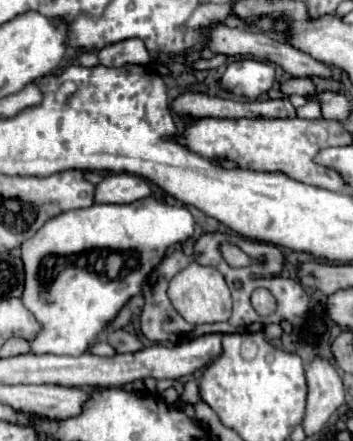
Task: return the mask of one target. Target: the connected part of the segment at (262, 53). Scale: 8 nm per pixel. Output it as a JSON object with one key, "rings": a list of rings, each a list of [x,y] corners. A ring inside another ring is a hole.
{"rings":[[[218,25],[216,29],[212,29],[208,43],[210,43],[210,49],[214,53],[224,53],[224,55],[230,55],[230,57],[252,55],[252,57],[258,57],[258,59],[264,59],[264,61],[280,65],[292,77],[314,77],[314,75],[328,77],[330,75],[328,67],[324,63],[312,59],[308,53],[302,53],[302,51],[298,51],[296,47],[292,47],[288,43],[270,39],[268,33],[254,33],[254,29],[250,29],[250,27],[226,27],[226,25]]]}

